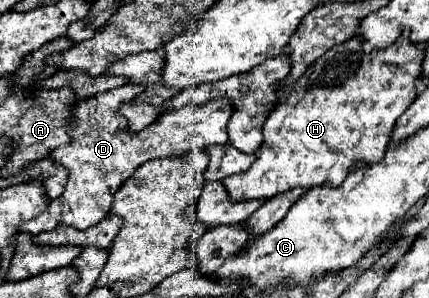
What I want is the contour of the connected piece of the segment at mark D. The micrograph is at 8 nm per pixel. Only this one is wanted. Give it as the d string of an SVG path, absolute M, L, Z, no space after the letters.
M126 83L126 85L110 89L106 93L98 93L90 99L82 99L74 105L72 115L70 115L70 137L72 137L72 141L66 147L58 147L48 155L48 159L56 161L56 163L60 163L68 169L68 183L66 183L64 193L58 199L50 201L50 203L56 201L60 205L60 223L58 223L58 226L66 225L66 227L74 227L74 229L88 229L88 227L100 223L108 215L112 197L118 191L118 187L146 161L176 157L176 155L182 155L182 153L186 153L190 149L196 149L196 147L204 149L208 145L222 145L222 143L228 141L226 125L228 125L228 119L232 115L232 105L226 99L212 99L212 101L202 103L202 105L186 105L186 107L176 109L176 111L166 111L146 129L142 129L138 133L128 131L126 129L126 117L120 113L120 105L134 99L140 91L144 91L142 85Z

